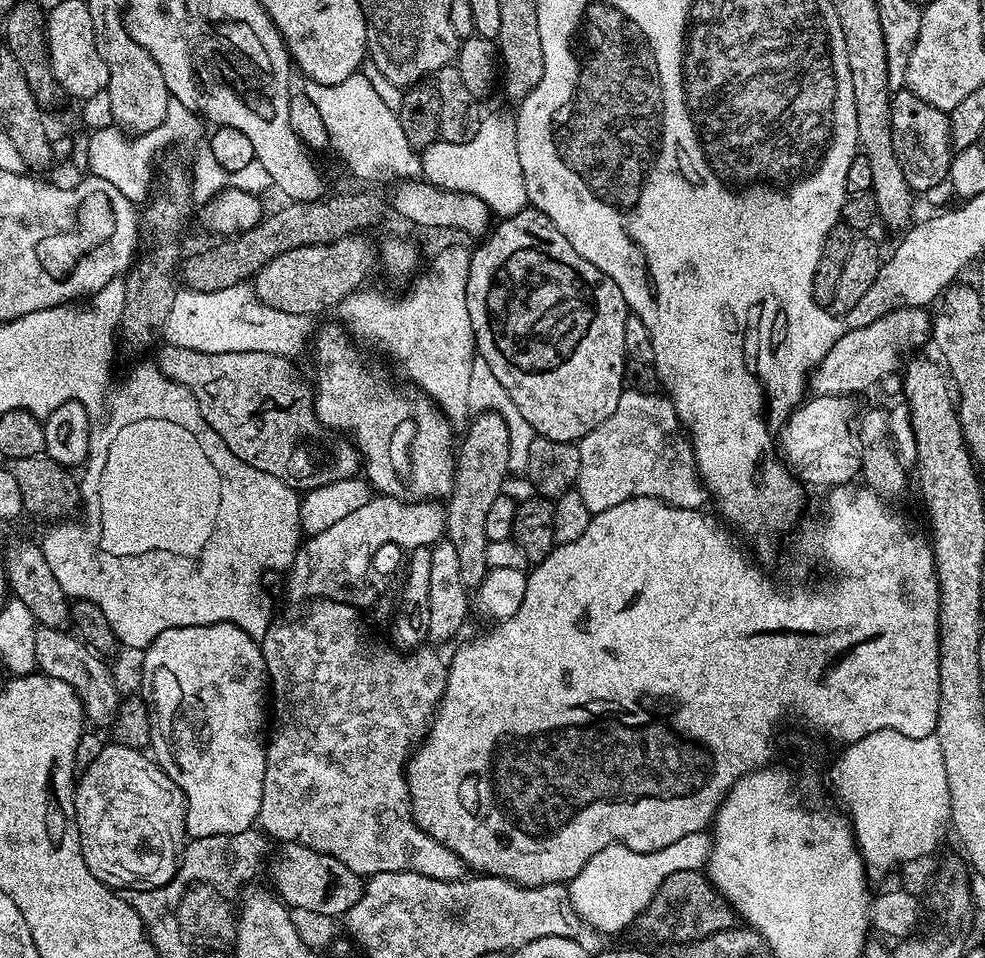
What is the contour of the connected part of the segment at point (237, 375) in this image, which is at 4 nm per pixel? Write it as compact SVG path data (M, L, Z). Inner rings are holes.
M165 343L163 347L154 357L160 371L190 390L190 394L198 402L202 418L215 430L218 438L226 442L231 452L242 458L242 462L246 462L246 466L254 466L254 470L262 470L262 474L274 474L274 478L297 490L350 480L361 471L360 454L351 439L326 434L320 421L316 419L313 385L296 373L289 357L269 352L210 354L202 350L186 350L169 343Z

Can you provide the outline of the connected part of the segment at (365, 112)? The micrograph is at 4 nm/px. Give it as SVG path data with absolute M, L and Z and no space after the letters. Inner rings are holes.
M363 71L355 72L350 78L346 78L343 84L319 84L308 80L303 86L302 92L309 96L319 111L323 125L326 126L326 134L331 151L336 151L344 159L344 164L360 180L372 180L379 172L393 172L400 180L412 180L419 177L422 172L420 152L406 142L406 134L402 130L397 109L392 108L384 101L384 96L372 85L372 80L364 76Z

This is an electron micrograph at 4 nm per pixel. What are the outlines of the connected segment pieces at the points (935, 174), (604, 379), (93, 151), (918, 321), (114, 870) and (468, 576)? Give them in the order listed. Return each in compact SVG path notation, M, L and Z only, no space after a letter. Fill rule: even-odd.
M896 90L892 92L890 126L894 154L898 154L898 166L902 166L902 174L906 176L913 193L928 192L940 183L943 185L948 179L954 155L948 113L930 106L930 102L922 102L922 98L913 92Z
M525 206L520 212L513 216L505 216L499 221L500 225L493 227L491 231L483 237L482 242L477 248L471 249L470 258L470 278L466 278L466 310L470 310L470 326L472 327L472 339L476 342L476 351L478 356L486 360L487 365L493 370L494 375L506 388L506 393L514 402L523 418L533 428L535 435L545 436L554 442L579 442L590 430L602 426L614 410L618 410L619 396L625 392L626 383L624 383L624 364L626 357L624 355L624 334L626 327L626 318L630 314L626 298L622 298L622 290L598 266L586 262L570 242L536 208Z
M171 97L167 104L166 118L154 130L127 135L123 129L113 124L106 124L98 130L92 130L89 135L89 173L113 183L115 187L135 204L145 203L154 188L154 160L160 148L172 142L196 140L202 134L203 121L196 113L190 111L182 102ZM153 184L153 188L152 188ZM152 188L152 189L151 189Z
M923 307L898 308L871 322L870 326L841 331L840 337L832 341L826 358L812 369L811 391L818 396L845 396L872 388L879 380L886 379L896 367L896 371L901 367L904 352L929 343L933 317L926 313Z
M119 742L111 743L105 743L100 749L98 758L90 762L86 771L79 773L78 783L74 788L82 858L88 857L88 848L96 848L96 864L92 864L92 860L86 860L86 866L90 866L92 873L103 884L113 889L160 888L175 878L176 865L180 863L184 851L186 843L184 795L151 755ZM88 832L96 832L96 836L92 836L92 844L88 844Z
M477 411L471 417L470 423L463 433L464 441L459 441L458 455L456 457L456 480L452 483L452 495L446 500L447 527L446 539L454 544L455 553L458 554L459 573L461 581L468 590L479 588L489 566L486 562L486 546L488 535L486 534L486 514L494 498L498 498L505 491L504 479L510 476L508 461L510 455L510 435L507 424L497 412Z

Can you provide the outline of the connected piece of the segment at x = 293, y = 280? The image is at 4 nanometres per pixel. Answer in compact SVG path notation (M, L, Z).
M353 234L343 236L329 244L319 244L318 246L298 246L298 250L286 250L286 254L278 254L262 270L258 270L254 277L254 287L256 297L266 306L274 306L274 310L282 310L286 314L298 314L315 318L319 312L335 309L336 305L357 290L365 287L364 279L372 272L372 267L377 267L378 252L367 240L367 235Z

